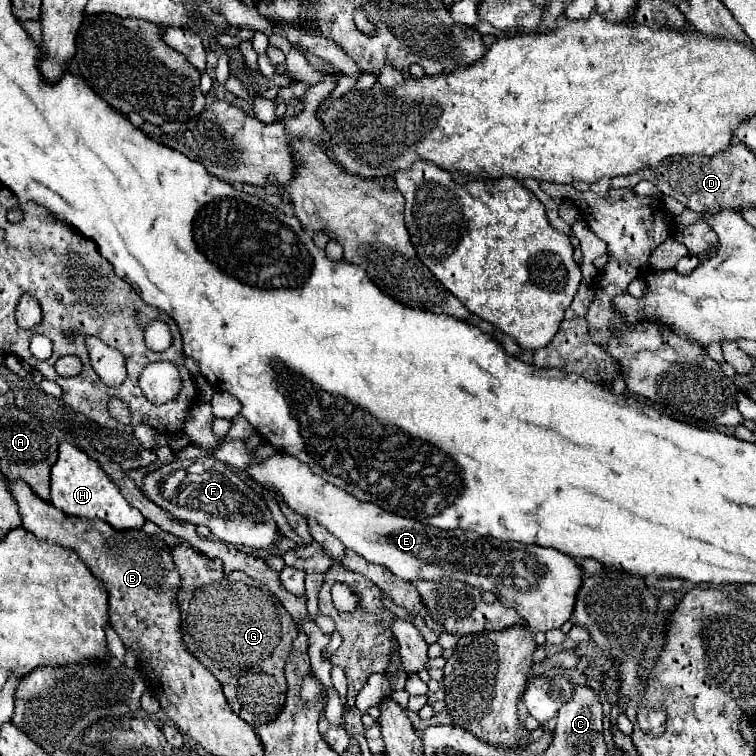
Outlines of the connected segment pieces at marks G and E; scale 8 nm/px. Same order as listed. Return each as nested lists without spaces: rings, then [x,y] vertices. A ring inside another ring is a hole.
[[[191,546],[171,550],[181,574],[183,640],[193,656],[221,682],[229,708],[251,726],[275,720],[285,704],[285,660],[299,634],[295,620],[263,582],[243,572],[223,572],[221,560],[207,558]]]
[[[273,454],[263,462],[253,462],[247,468],[247,472],[257,484],[263,484],[263,486],[275,490],[277,494],[281,494],[281,498],[285,500],[285,504],[291,510],[303,514],[305,518],[307,516],[317,518],[317,522],[323,524],[333,536],[337,536],[345,544],[345,548],[357,552],[367,562],[389,568],[401,580],[409,580],[409,582],[435,580],[437,582],[443,578],[453,578],[453,580],[467,582],[479,590],[493,592],[493,594],[497,594],[497,600],[501,604],[515,608],[533,632],[547,632],[553,628],[561,628],[573,614],[573,604],[577,600],[577,588],[581,588],[583,570],[575,558],[571,558],[555,548],[545,548],[545,546],[537,546],[537,544],[521,544],[521,542],[501,542],[501,540],[495,540],[489,536],[481,538],[475,532],[465,532],[461,528],[437,530],[429,524],[401,518],[375,504],[361,502],[361,500],[353,498],[351,494],[347,494],[345,490],[317,478],[317,474],[313,474],[307,464],[303,464],[297,458],[287,456],[287,454]]]

